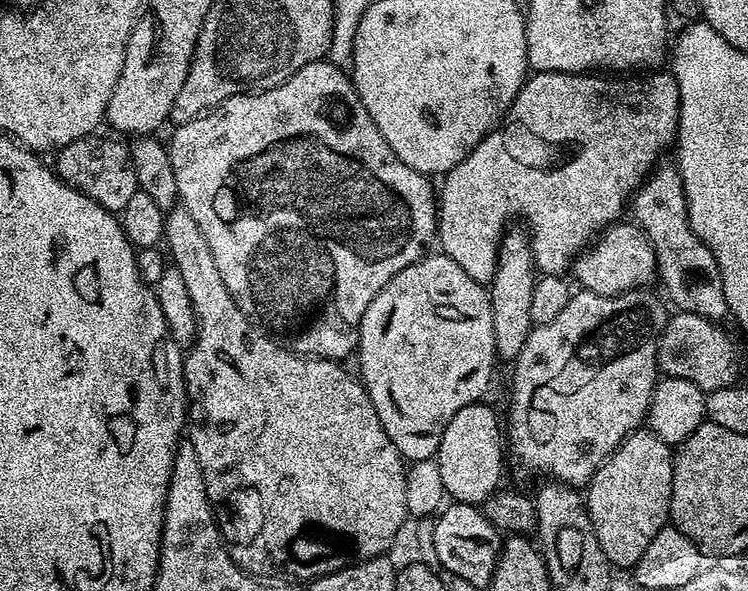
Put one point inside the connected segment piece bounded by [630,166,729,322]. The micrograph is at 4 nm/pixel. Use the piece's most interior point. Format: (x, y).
(685, 267)

